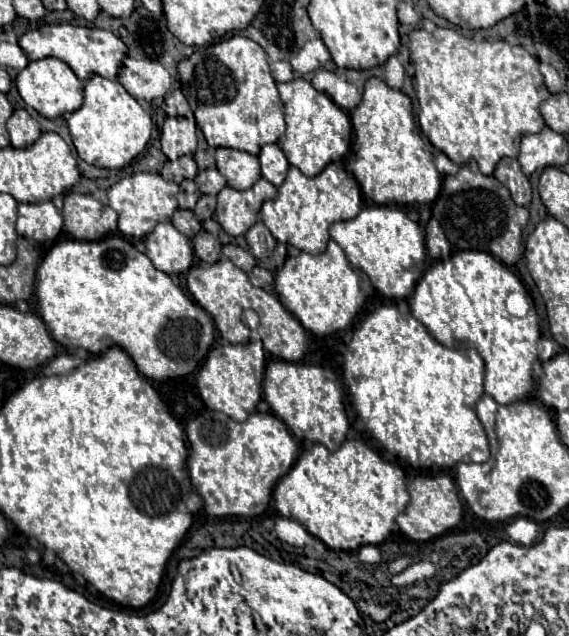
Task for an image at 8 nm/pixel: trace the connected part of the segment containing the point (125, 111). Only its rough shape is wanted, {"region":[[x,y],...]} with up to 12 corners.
{"region":[[94,75],[68,117],[80,159],[120,169],[146,149],[152,117]]}

